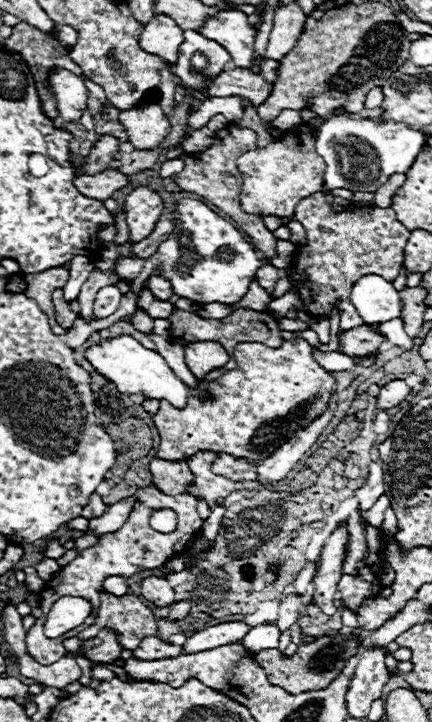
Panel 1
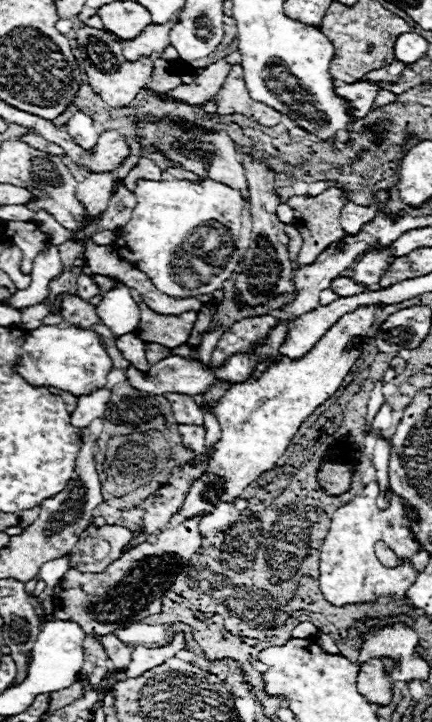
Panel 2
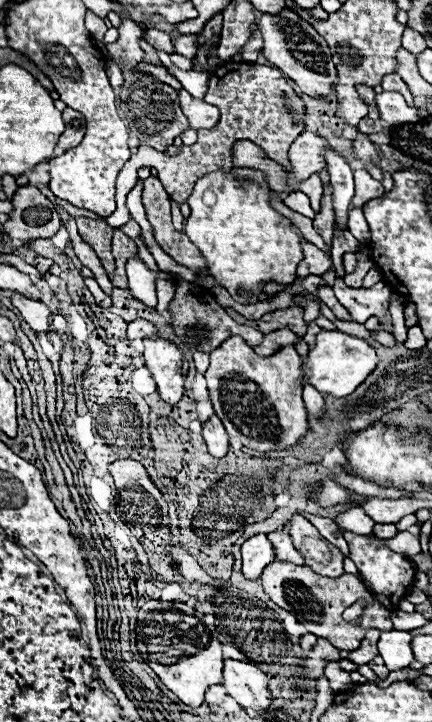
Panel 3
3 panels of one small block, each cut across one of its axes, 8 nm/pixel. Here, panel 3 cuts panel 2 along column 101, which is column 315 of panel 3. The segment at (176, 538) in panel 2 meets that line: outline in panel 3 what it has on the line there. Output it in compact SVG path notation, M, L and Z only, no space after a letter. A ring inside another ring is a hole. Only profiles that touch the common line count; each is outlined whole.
M274 560L264 568L260 582L264 586L264 592L270 596L272 602L276 602L280 608L296 614L300 622L308 628L310 634L316 634L318 638L326 638L332 642L338 650L356 650L368 632L360 626L360 622L346 622L342 618L342 612L360 600L362 596L368 596L364 584L354 574L342 574L338 578L326 578L316 572L312 572L308 566L296 566L288 562Z

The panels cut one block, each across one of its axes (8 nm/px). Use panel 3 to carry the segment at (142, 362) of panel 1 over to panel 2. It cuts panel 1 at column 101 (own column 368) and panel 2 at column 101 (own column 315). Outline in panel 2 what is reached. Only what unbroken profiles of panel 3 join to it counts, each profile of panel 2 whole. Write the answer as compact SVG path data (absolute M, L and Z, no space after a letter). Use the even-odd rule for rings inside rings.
M38 326L26 332L16 372L34 386L44 386L44 388L52 386L70 392L74 396L84 396L106 386L106 376L110 368L112 360L102 348L98 334L90 332L88 328Z

